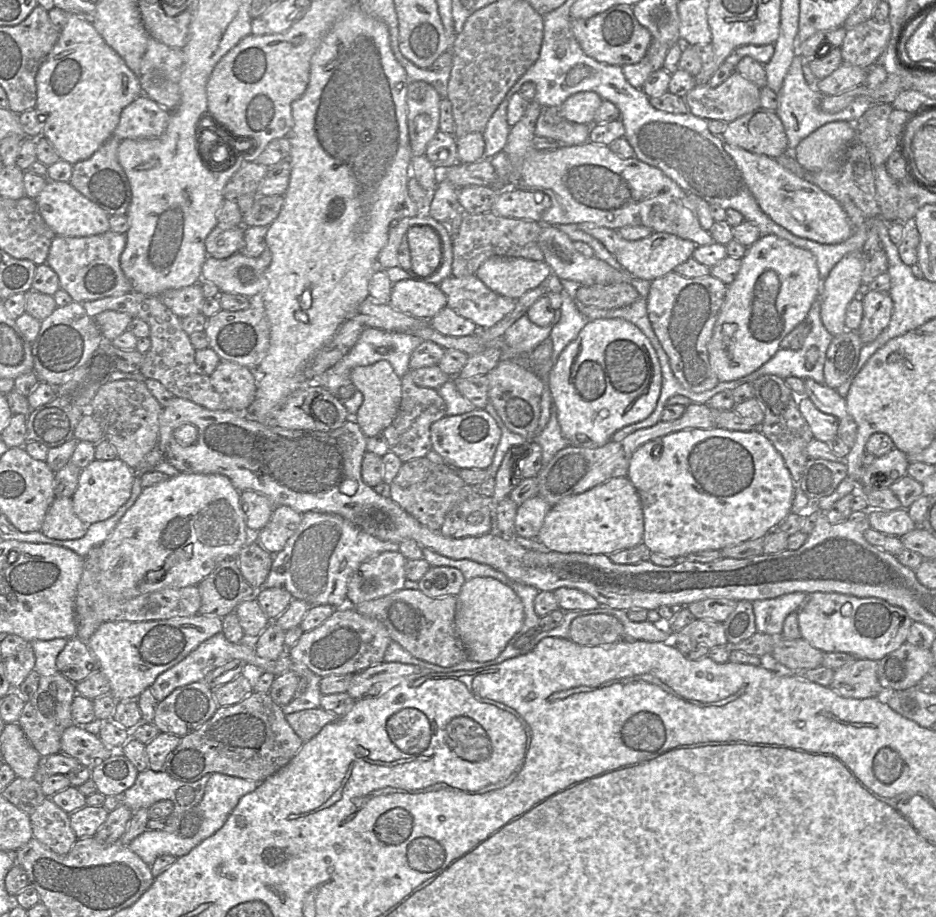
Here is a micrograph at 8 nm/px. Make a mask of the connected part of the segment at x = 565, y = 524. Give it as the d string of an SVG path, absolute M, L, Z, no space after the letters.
M627 477L613 478L582 494L564 498L552 506L537 537L550 551L606 555L635 547L643 538L641 500Z

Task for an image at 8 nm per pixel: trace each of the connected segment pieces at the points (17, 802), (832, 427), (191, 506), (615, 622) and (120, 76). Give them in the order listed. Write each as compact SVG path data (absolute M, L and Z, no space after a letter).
M15 778L1 795L28 815L30 815L46 798L37 781L23 778Z
M798 396L798 407L815 439L831 443L838 436L838 420L833 415L821 412L809 397Z
M180 473L143 488L112 534L100 545L99 583L118 600L131 599L143 593L166 588L198 585L222 561L237 558L249 542L240 494L229 478L221 474Z
M613 615L580 616L570 626L570 640L583 646L599 646L625 639L623 624Z
M67 13L66 26L36 76L37 112L46 115L42 136L54 147L61 160L74 165L90 158L115 132L121 113L143 94L139 77L98 33L93 23Z

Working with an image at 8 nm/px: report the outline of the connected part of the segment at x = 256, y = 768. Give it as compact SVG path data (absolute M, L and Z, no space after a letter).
M252 691L234 705L218 707L208 721L193 732L181 737L180 743L167 756L163 771L170 777L183 782L194 782L206 774L213 773L263 782L286 766L304 743L289 725L285 716L282 707L272 700L268 692Z

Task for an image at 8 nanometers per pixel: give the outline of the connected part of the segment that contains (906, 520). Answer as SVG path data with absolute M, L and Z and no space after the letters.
M869 506L867 518L871 528L891 536L902 537L917 527L903 508L884 510Z

